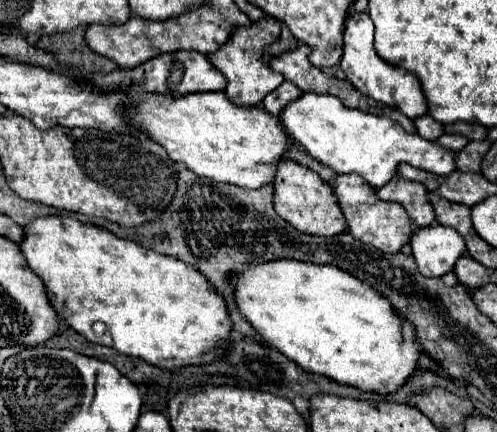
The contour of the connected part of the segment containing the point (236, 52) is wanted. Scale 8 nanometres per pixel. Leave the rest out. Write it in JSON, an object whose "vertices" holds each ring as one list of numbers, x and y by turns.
{"vertices":[[266,16,258,22,252,22,252,26,238,26,228,42,224,46,220,46,220,50,208,54,208,60,210,64,222,72,228,80,228,86,226,86,226,96,240,104,240,106,256,106,262,102,262,98,266,94,270,94,274,88,278,88,282,82,284,82,284,76,270,70,264,62,262,62,262,48,272,44,280,34,280,26,278,26,278,20,272,18,272,16]]}

